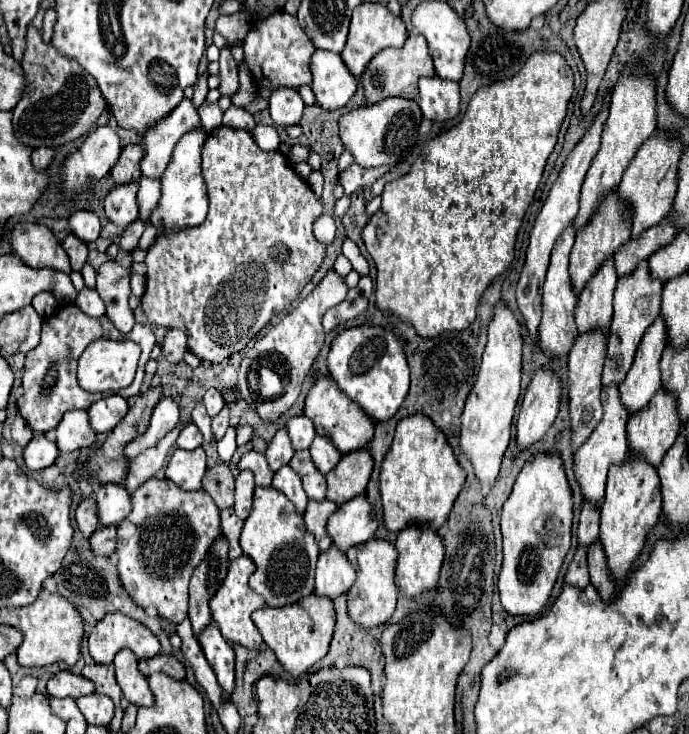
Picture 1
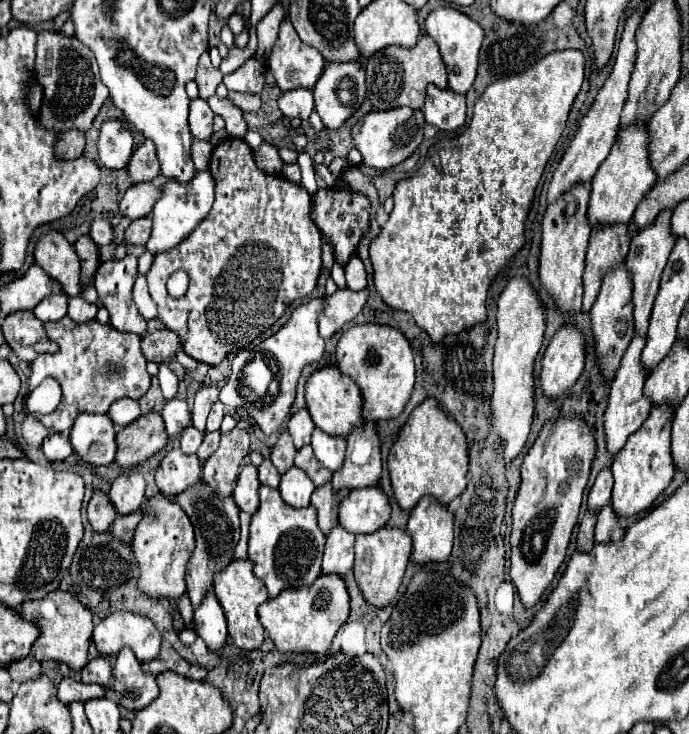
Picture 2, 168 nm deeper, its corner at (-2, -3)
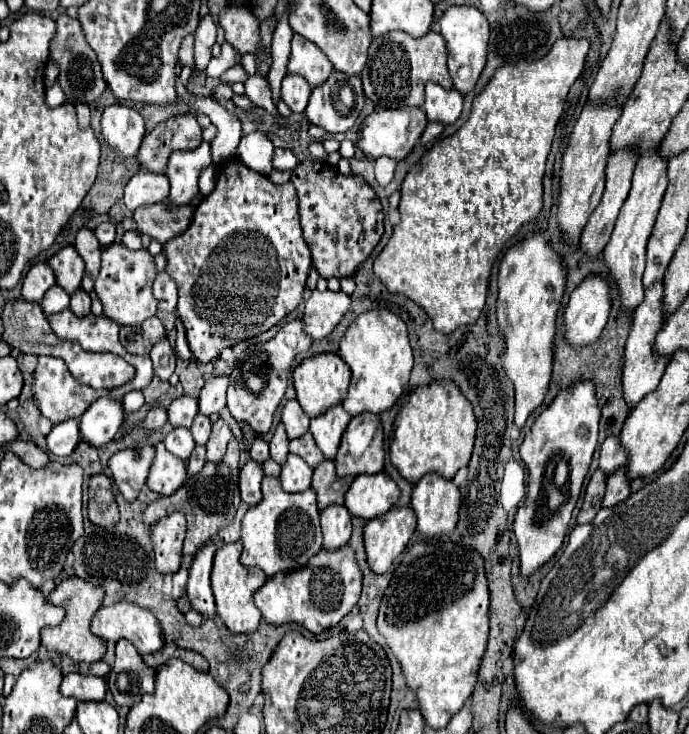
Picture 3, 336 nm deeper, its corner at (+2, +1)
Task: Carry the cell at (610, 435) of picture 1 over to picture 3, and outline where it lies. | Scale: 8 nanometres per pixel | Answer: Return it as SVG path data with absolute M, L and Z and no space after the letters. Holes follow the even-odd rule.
M658 281L658 285L654 285L654 289L646 291L646 297L644 297L640 309L634 313L632 329L626 339L624 371L622 371L622 397L628 405L628 409L634 409L638 405L638 401L642 401L654 387L658 387L660 377L668 365L668 361L658 361L658 355L654 353L654 337L664 321L662 309L660 309L660 299L662 299L662 281Z

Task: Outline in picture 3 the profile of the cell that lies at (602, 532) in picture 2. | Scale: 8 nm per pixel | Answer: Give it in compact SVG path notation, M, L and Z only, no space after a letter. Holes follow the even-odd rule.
M618 469L618 473L612 473L606 483L606 493L602 499L602 509L610 509L622 501L626 501L630 495L630 483L626 481L626 473Z

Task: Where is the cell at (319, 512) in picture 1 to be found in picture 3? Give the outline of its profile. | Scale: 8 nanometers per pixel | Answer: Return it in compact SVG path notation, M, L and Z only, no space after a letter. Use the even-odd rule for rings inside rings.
M322 461L322 465L318 465L314 469L314 477L312 477L312 489L318 495L318 509L324 511L328 505L342 505L344 503L344 489L336 489L342 487L342 481L338 481L336 471L334 471L334 461Z

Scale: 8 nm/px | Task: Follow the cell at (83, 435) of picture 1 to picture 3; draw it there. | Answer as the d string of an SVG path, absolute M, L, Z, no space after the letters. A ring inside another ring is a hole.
M98 399L80 419L80 437L92 447L100 449L114 439L124 423L124 411L120 401Z

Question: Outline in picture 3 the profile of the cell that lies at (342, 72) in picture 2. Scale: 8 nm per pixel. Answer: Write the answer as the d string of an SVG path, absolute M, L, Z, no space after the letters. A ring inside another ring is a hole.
M334 71L322 85L312 89L312 95L310 95L310 101L308 101L304 115L308 117L308 121L312 125L324 127L328 133L344 133L354 125L358 113L362 111L362 105L364 105L364 91L362 91L360 77ZM344 83L348 83L356 95L356 103L354 103L354 109L350 115L340 115L336 111L334 99L332 99L336 87L340 87Z

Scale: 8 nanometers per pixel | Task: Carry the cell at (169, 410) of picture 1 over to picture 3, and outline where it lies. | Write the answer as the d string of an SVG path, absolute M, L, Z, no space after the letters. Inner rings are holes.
M178 397L168 407L168 421L172 427L190 427L198 413L198 401L194 397Z

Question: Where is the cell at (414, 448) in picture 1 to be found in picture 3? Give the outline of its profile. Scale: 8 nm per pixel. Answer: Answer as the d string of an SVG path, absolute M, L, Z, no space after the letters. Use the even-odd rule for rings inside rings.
M434 381L428 387L418 387L410 393L408 403L398 413L394 437L390 441L390 461L398 473L416 485L426 473L438 473L444 479L454 479L460 467L466 467L476 439L476 417L472 405L458 393L450 381Z

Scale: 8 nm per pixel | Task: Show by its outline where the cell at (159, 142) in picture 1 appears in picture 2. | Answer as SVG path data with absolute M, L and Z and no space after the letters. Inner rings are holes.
M192 99L190 101L190 131L196 139L210 141L212 119L214 119L214 113L204 99Z

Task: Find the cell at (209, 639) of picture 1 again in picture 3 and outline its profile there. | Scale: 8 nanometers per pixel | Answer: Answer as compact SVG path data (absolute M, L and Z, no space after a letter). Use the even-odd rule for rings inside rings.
M210 541L210 545L204 545L202 551L198 551L198 557L194 557L190 567L190 579L188 579L188 599L192 603L192 609L202 613L204 617L216 615L216 601L210 587L210 571L212 571L212 559L214 559L216 543Z

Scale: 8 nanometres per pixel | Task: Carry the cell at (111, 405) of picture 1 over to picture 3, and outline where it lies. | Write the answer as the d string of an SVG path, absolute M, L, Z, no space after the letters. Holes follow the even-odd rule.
M142 391L126 393L126 395L122 397L122 407L124 407L124 413L126 413L126 415L138 411L142 405L144 405L144 395L142 395Z

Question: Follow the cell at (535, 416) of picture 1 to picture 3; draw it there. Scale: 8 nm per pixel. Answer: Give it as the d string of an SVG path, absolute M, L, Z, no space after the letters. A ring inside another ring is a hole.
M602 277L580 283L564 309L564 337L570 347L588 347L602 333L610 311L610 285Z

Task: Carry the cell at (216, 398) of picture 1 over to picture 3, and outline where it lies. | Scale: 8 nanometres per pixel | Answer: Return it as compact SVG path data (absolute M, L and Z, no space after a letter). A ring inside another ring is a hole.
M198 413L198 415L194 417L194 423L192 423L192 427L190 427L190 431L192 431L192 435L194 435L194 441L196 441L196 443L202 443L202 445L208 441L210 429L212 429L212 421L210 421L210 417L206 417L206 415L202 415L202 413Z

